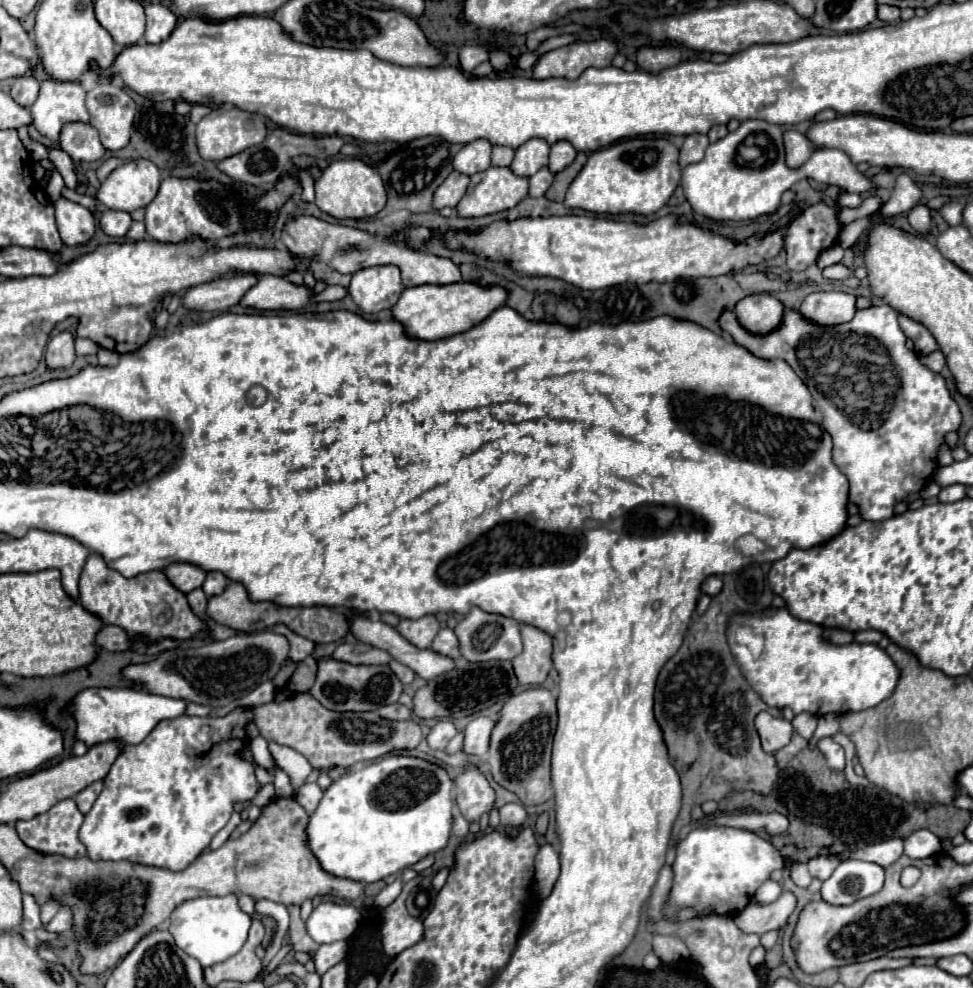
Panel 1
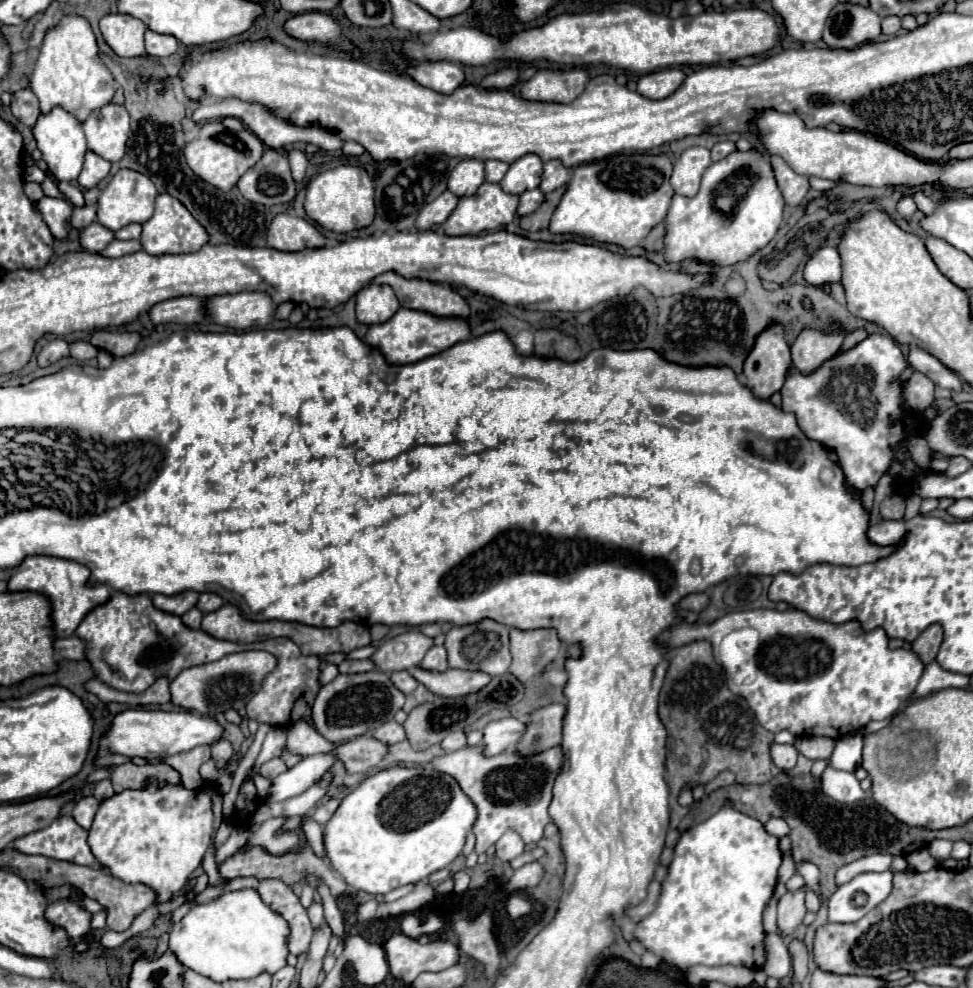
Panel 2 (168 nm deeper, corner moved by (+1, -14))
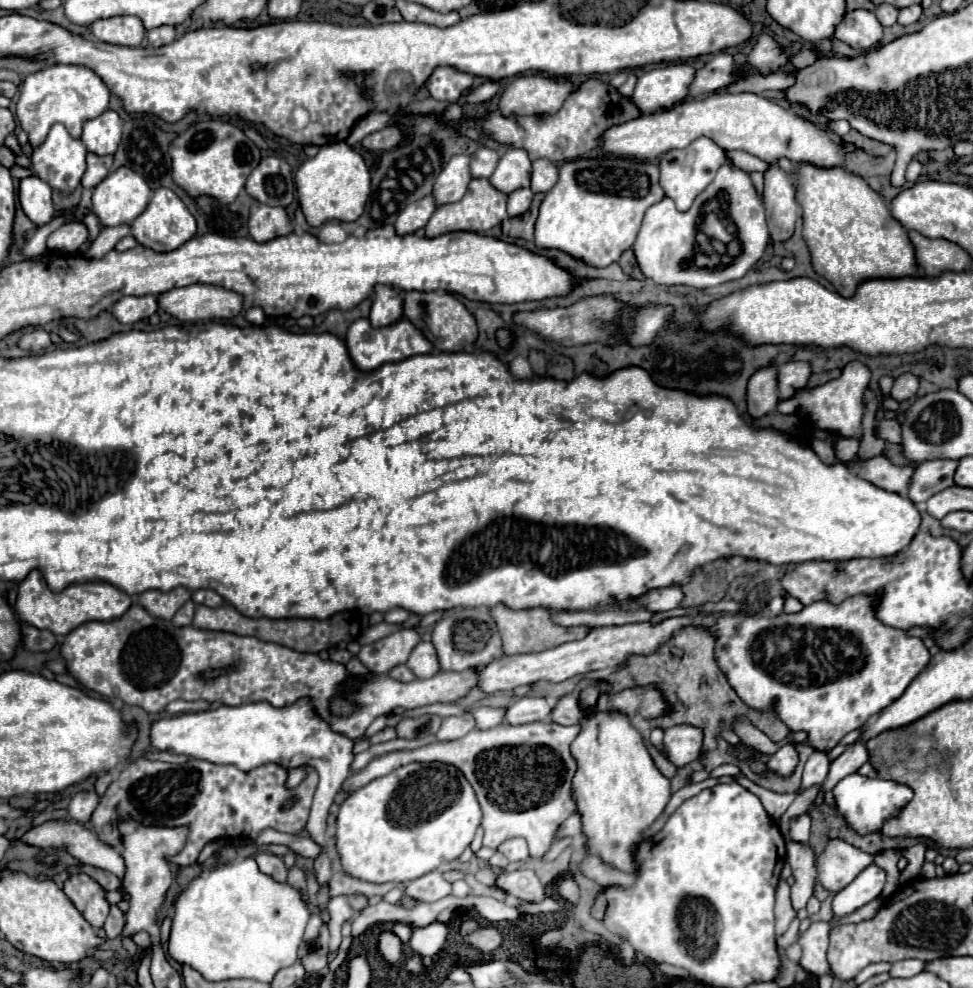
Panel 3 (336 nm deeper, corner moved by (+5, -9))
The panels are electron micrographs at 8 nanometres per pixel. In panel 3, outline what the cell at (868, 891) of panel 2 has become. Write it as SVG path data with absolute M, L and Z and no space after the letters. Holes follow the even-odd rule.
M868 865L848 887L844 887L842 891L838 891L834 895L834 919L838 921L850 913L854 913L856 909L864 907L866 903L870 903L872 899L880 897L882 889L886 883L886 873L878 867L878 865Z

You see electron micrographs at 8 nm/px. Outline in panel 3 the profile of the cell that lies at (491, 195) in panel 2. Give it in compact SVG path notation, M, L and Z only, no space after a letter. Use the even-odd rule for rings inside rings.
M472 179L466 195L456 201L456 203L446 203L440 205L434 215L430 217L426 229L426 237L438 237L444 233L452 231L472 231L472 233L486 233L488 229L500 225L508 215L506 215L506 195L490 185L488 179Z

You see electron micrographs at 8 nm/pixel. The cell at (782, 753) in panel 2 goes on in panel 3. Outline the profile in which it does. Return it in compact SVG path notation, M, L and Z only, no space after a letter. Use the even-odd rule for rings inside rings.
M786 743L776 753L768 755L768 761L766 761L766 767L780 777L790 777L796 771L796 765L798 765L798 751L790 743Z

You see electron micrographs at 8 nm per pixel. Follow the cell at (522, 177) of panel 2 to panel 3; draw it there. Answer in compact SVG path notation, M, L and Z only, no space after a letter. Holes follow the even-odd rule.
M512 147L500 157L500 161L490 177L490 183L498 191L508 195L516 189L530 185L530 171L532 171L532 163L530 163L526 151Z

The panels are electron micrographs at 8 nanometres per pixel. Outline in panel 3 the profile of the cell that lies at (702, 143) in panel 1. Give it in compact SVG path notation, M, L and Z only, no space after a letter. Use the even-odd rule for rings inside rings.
M696 139L694 143L690 143L684 149L670 149L658 163L660 169L660 187L664 189L664 195L670 197L676 203L678 211L688 211L694 203L694 199L712 183L716 171L722 165L730 165L732 161L726 155L726 151L722 147L718 147L712 139Z

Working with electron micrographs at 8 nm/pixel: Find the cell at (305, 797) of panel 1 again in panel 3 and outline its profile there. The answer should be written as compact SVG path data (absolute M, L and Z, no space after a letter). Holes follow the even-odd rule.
M342 895L342 897L332 897L332 901L330 901L330 905L328 905L328 913L330 913L330 923L328 923L328 927L330 927L330 935L332 935L332 937L338 937L338 931L340 931L340 927L342 927L342 923L354 917L354 911L350 909L346 895Z

